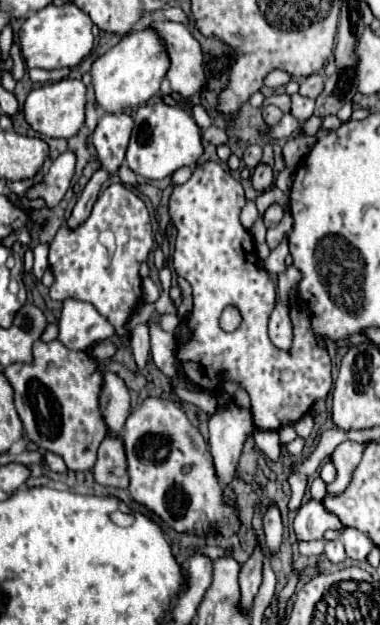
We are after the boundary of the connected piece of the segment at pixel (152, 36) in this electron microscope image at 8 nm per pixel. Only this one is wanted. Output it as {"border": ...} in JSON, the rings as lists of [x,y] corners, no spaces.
{"border":[[[143,29],[123,37],[105,55],[97,57],[91,65],[91,85],[95,91],[95,105],[105,113],[121,113],[127,107],[147,103],[159,93],[159,85],[169,69],[169,57],[163,41],[153,29]]]}

